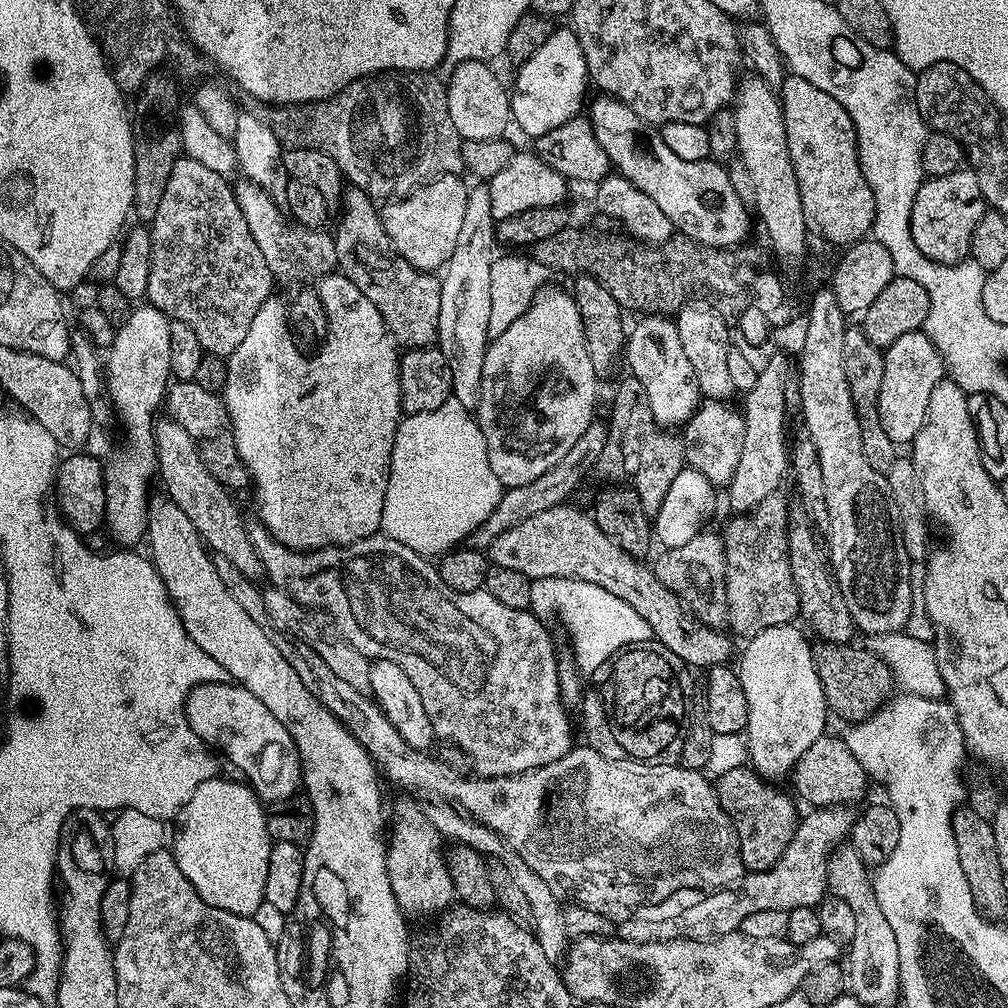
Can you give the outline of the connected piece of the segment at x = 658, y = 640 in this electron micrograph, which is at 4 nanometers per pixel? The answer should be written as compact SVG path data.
M572 502L542 510L542 514L534 514L534 518L526 518L526 522L510 526L510 530L494 538L486 555L492 564L506 566L506 570L518 570L518 574L526 574L531 581L542 578L581 579L610 590L649 623L655 643L670 650L670 654L678 654L689 669L709 670L716 664L727 665L732 660L733 641L727 635L724 637L721 629L709 628L700 623L691 611L687 612L685 601L662 586L655 571L649 565L647 568L643 559L626 554L615 540L602 534L589 513L587 516Z

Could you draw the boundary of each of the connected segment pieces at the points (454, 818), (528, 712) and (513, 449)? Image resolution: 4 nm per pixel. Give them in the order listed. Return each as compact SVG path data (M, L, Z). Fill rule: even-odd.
M447 802L429 803L426 811L430 822L445 841L465 844L474 850L483 852L485 857L503 860L508 869L516 874L522 886L522 894L526 894L526 903L530 905L530 931L535 936L538 946L542 946L546 958L550 958L553 962L559 961L565 955L566 947L570 942L564 917L565 905L561 897L555 896L550 886L546 886L546 882L542 882L542 878L538 878L538 874L534 874L534 870L530 870L530 866L522 862L522 858L509 848L508 843L485 824L470 822L469 817L461 809Z
M259 522L253 524L254 526L251 525L248 528L248 537L262 562L267 579L283 592L289 592L299 604L305 604L313 610L324 607L328 611L326 616L333 629L339 632L346 642L350 642L354 650L358 650L369 658L389 660L394 662L394 666L400 667L406 673L406 678L410 678L414 690L418 690L418 695L422 698L422 706L426 706L426 718L430 718L433 733L441 741L457 744L468 755L469 762L480 776L513 776L519 772L529 772L538 766L558 762L558 758L565 756L574 746L572 724L568 721L569 709L560 696L558 651L556 652L551 636L544 629L545 621L536 613L527 608L514 610L514 606L502 606L498 598L494 598L483 590L478 592L450 590L450 586L442 582L439 567L433 561L431 564L428 561L431 559L427 555L410 550L410 546L402 546L402 542L394 542L394 538L383 534L367 536L353 544L336 544L333 548L320 548L317 552L299 552L278 542L265 530L263 524Z
M545 286L541 288L520 317L515 318L500 337L489 343L482 366L480 402L474 409L489 452L490 470L505 489L526 486L554 466L578 442L582 430L594 422L598 381L590 354L586 354L586 338L582 318L571 291Z

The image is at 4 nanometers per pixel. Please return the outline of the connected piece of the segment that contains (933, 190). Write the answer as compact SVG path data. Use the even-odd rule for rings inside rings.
M961 170L925 179L914 198L910 218L912 237L918 250L939 264L956 264L959 260L969 259L974 226L978 226L985 211L984 195L972 171Z

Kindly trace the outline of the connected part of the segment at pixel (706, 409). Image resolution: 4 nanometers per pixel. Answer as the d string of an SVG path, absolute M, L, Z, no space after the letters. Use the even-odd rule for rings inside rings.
M705 399L682 428L687 467L708 478L715 486L728 486L734 478L741 461L743 438L746 437L743 411L730 405L722 400Z

